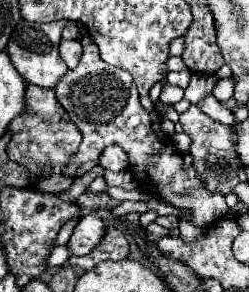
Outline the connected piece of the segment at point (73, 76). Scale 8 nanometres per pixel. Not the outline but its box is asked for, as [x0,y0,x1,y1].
[54,34,228,226]

